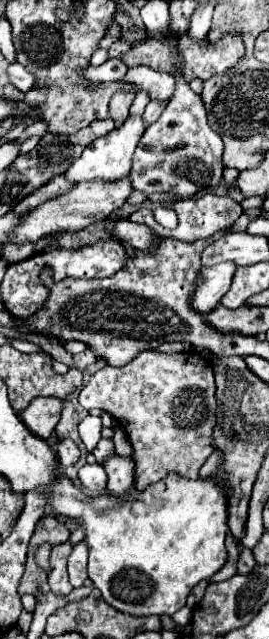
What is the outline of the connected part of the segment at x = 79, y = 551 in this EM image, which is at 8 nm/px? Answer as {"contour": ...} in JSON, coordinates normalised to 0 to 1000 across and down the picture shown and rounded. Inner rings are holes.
{"contour":[[[305,847],[268,859],[268,865],[253,872],[253,900],[260,900],[268,919],[305,919],[305,912],[320,909],[320,903],[327,903],[320,875],[327,875],[327,856]]]}

